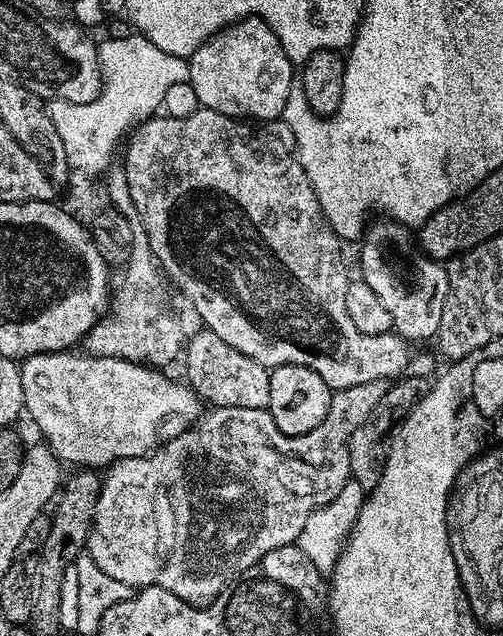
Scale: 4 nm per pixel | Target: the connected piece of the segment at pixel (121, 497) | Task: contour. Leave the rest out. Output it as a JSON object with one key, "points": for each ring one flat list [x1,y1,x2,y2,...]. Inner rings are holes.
{"points":[[380,379,371,381,367,385,351,385,351,389,334,391,331,409,327,409,327,417,323,417,322,423,315,425,315,429,311,429,311,433,306,435,284,435,275,425,268,409,213,407,206,410,192,427,179,433,177,439,165,443,148,455,121,459,104,472,99,501,93,510,93,524,89,530,88,555,94,559,99,569,107,573,108,577,121,581,132,589,158,586,170,590,171,593,175,593,175,597,188,603,194,605,209,603,228,583,232,583,237,576,255,566,267,553,271,553,271,549,296,544,299,533,303,533,303,525,307,522,307,517,311,517,315,509,327,505,327,501,333,500,339,494,339,489,343,489,345,482,351,478,349,474,351,433,355,433,355,429,359,429,359,425,367,421,367,413,371,413,371,409,379,405,379,397,383,397,386,386,386,380]]}

